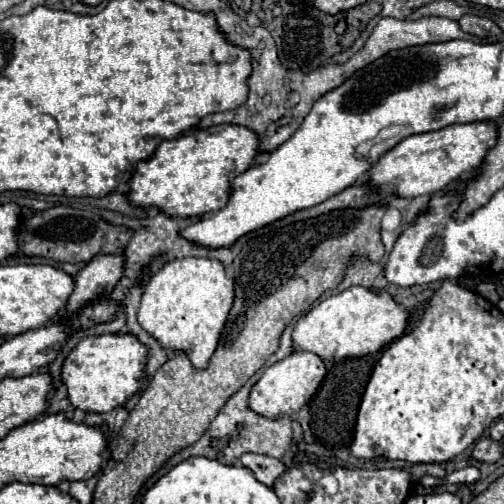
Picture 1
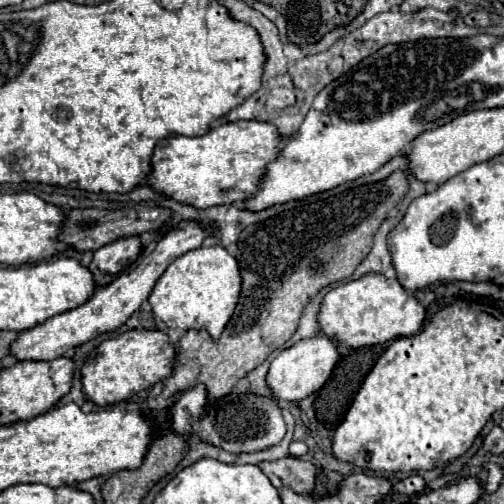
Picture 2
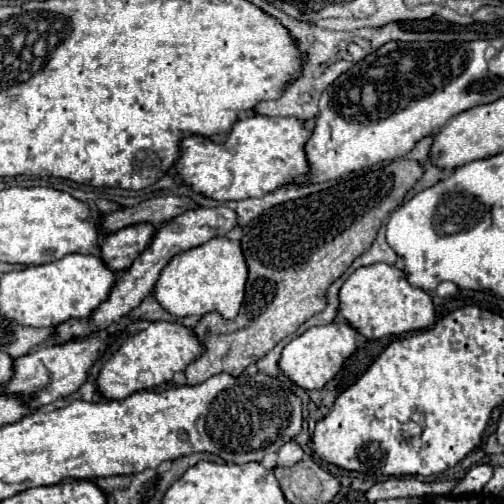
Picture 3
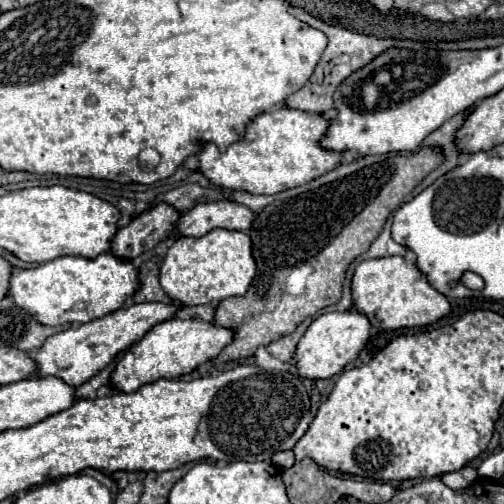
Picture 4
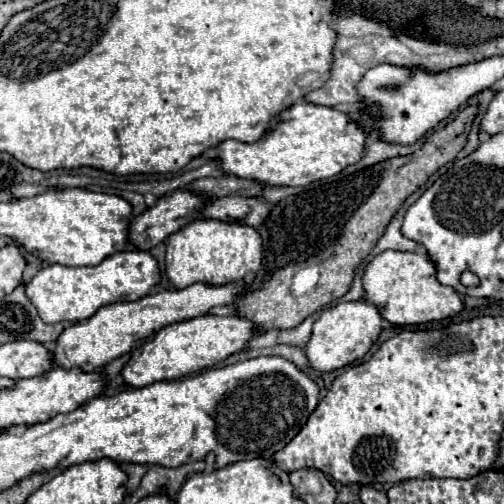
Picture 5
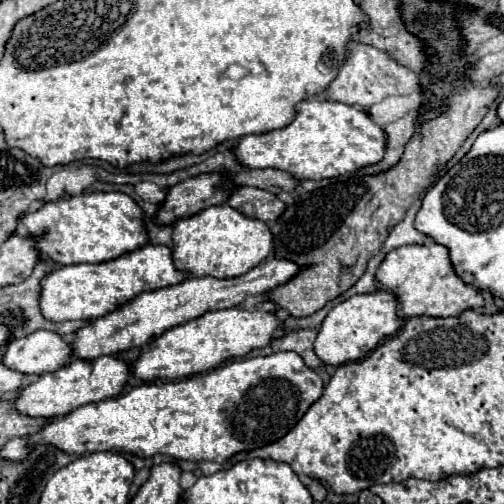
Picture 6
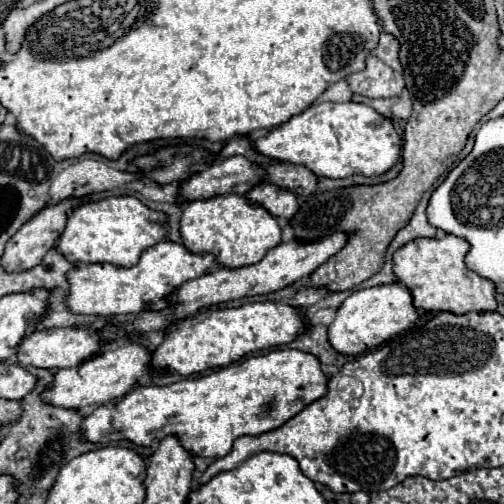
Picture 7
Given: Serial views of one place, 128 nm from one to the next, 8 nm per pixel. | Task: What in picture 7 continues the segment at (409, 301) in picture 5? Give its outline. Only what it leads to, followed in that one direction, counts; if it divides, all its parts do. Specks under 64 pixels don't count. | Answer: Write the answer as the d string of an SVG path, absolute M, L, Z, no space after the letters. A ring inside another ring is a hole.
M446 234L444 238L416 238L394 254L394 274L398 282L412 292L416 308L426 312L446 310L454 314L466 314L470 310L494 312L498 308L494 282L466 268L464 256L468 250L468 240Z

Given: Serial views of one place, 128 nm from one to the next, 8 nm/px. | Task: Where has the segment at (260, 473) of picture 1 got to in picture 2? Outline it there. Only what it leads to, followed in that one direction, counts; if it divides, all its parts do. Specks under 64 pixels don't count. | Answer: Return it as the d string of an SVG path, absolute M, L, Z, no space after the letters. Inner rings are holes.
M286 456L274 462L264 462L260 464L260 468L278 490L290 488L302 496L310 496L314 492L316 470L312 462Z

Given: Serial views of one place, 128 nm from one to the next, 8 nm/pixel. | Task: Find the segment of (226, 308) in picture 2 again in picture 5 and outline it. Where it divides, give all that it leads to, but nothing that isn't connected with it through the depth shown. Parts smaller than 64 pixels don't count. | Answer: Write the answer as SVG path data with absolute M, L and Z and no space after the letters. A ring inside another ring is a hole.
M200 218L166 238L166 274L176 288L186 288L194 282L222 286L244 280L244 276L252 276L260 268L260 262L262 238L252 226L240 222Z

